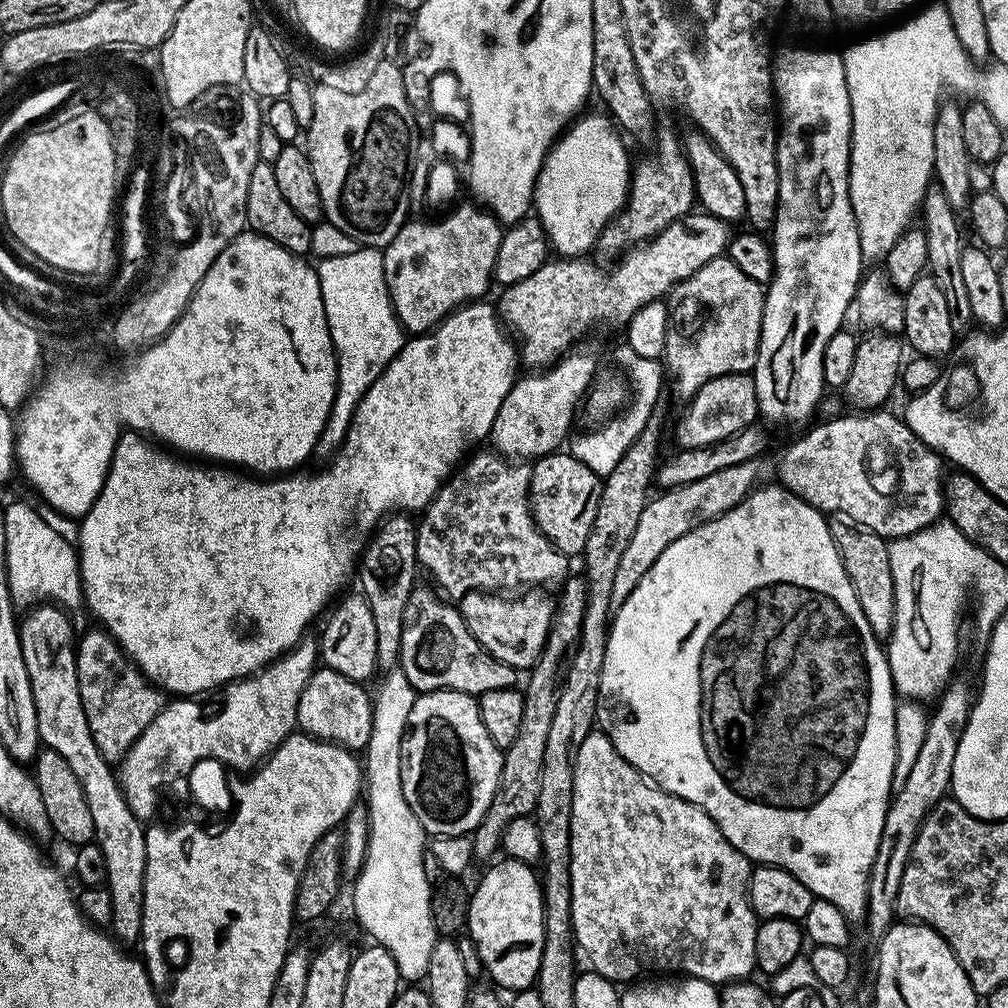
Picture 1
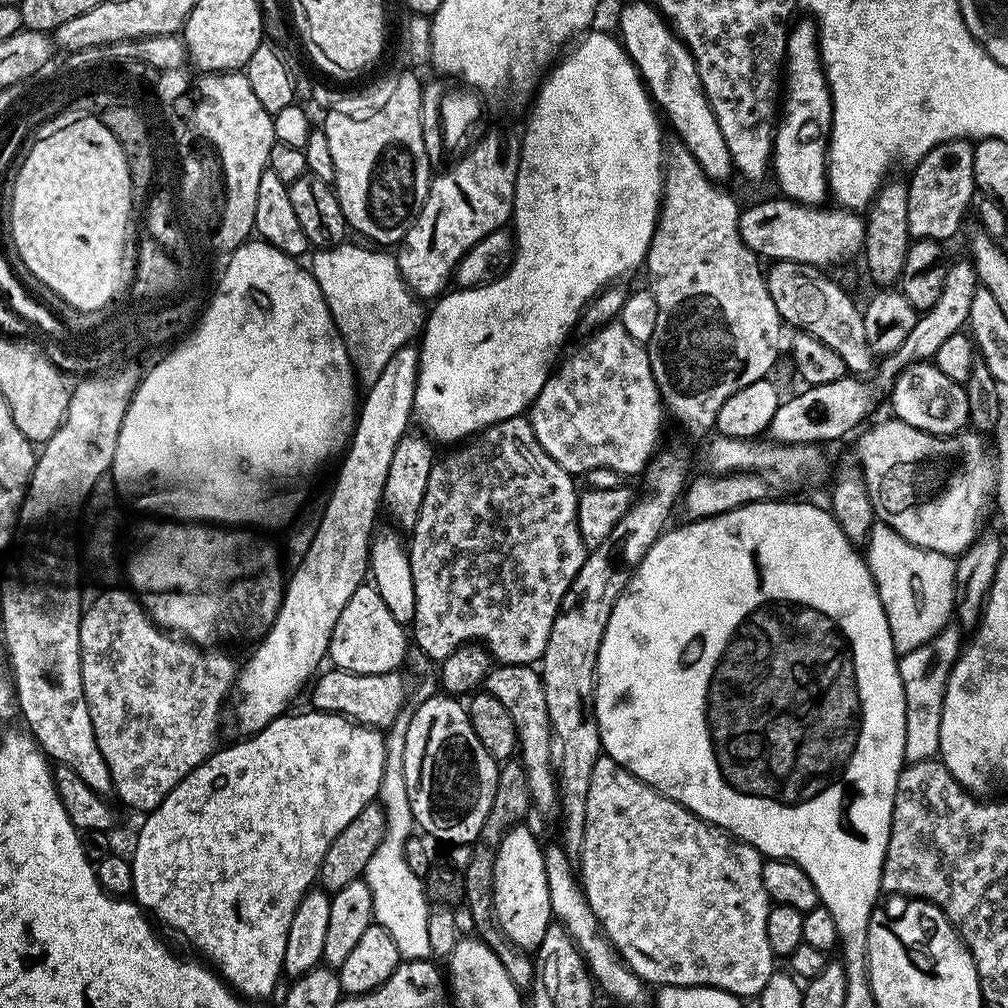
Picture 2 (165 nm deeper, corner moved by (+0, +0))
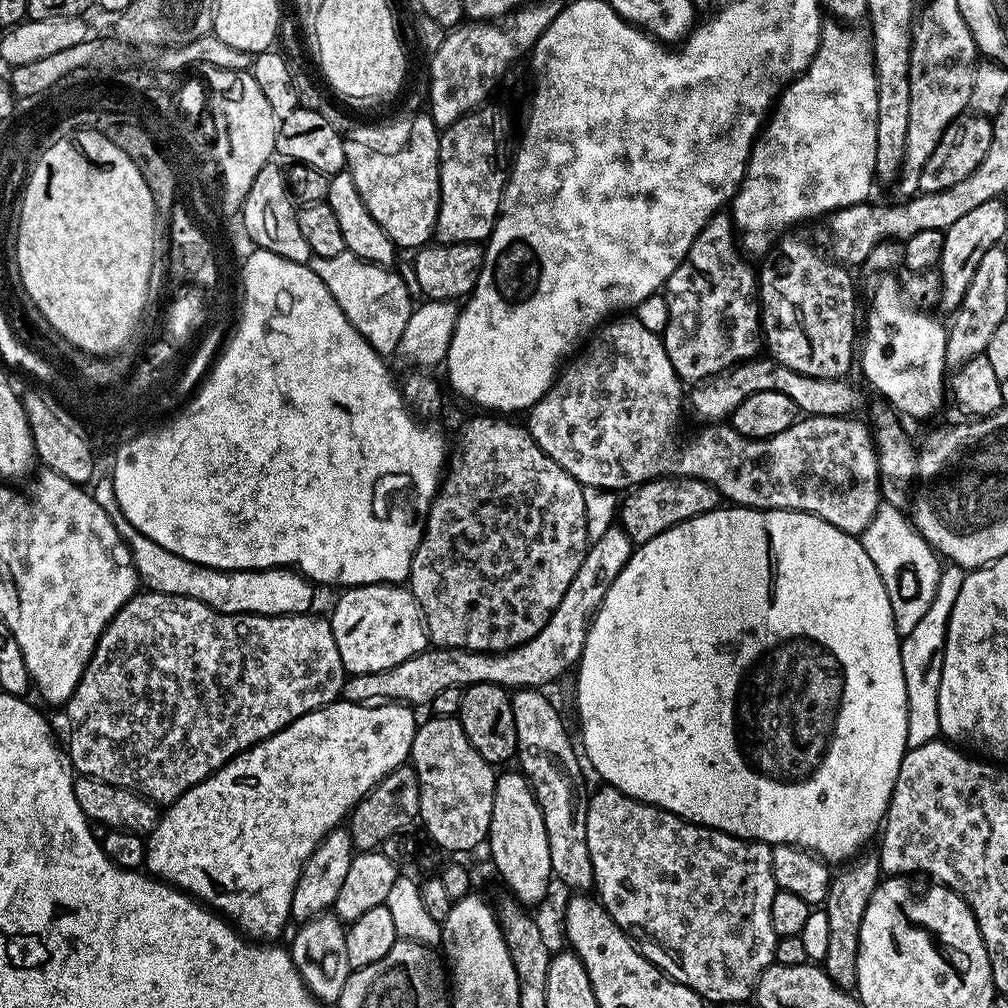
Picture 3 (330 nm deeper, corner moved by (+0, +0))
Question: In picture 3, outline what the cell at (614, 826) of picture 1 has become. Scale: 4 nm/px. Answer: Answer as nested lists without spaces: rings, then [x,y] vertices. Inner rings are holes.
[[[600,786],[600,789],[586,800],[586,846],[590,846],[590,862],[594,862],[595,895],[604,909],[614,918],[614,922],[632,937],[640,953],[654,966],[658,966],[672,980],[696,992],[709,1005],[740,1004],[743,1000],[753,999],[756,983],[765,968],[769,968],[776,958],[774,926],[770,926],[770,905],[774,903],[774,894],[778,891],[772,873],[772,849],[760,840],[745,840],[742,836],[731,836],[729,832],[719,832],[716,828],[706,828],[702,824],[692,824],[653,804],[643,804],[641,800],[622,794],[617,788]]]

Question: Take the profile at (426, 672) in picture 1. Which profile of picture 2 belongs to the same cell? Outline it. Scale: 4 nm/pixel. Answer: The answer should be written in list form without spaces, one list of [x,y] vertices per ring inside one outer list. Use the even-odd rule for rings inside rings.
[[[500,664],[485,676],[482,688],[510,710],[518,741],[518,759],[526,770],[535,811],[555,817],[558,812],[558,781],[552,755],[550,714],[546,710],[546,694],[539,671],[526,664]]]

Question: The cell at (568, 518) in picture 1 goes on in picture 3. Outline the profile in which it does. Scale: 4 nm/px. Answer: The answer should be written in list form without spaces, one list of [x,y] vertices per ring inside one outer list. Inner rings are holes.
[[[657,476],[655,480],[646,480],[636,485],[625,496],[628,497],[625,500],[623,497],[618,508],[618,524],[636,546],[650,542],[650,538],[658,538],[658,534],[690,518],[713,512],[722,504],[719,490],[710,486],[710,482],[689,476]]]

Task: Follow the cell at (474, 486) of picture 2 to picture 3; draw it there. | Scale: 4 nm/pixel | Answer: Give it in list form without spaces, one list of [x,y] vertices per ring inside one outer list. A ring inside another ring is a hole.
[[[492,414],[480,415],[484,416],[476,416],[461,426],[456,445],[454,443],[451,445],[450,455],[446,461],[446,471],[428,511],[428,521],[424,523],[424,533],[420,544],[416,547],[416,553],[412,555],[410,591],[420,603],[429,641],[435,647],[461,648],[471,652],[505,652],[522,646],[522,642],[534,638],[538,630],[542,630],[542,626],[550,622],[554,610],[558,610],[562,602],[562,594],[566,594],[570,582],[574,582],[574,574],[578,574],[578,566],[582,566],[582,558],[588,553],[590,541],[587,536],[583,487],[579,481],[543,452],[523,423],[511,424],[508,421],[511,419],[508,418],[497,418]]]

